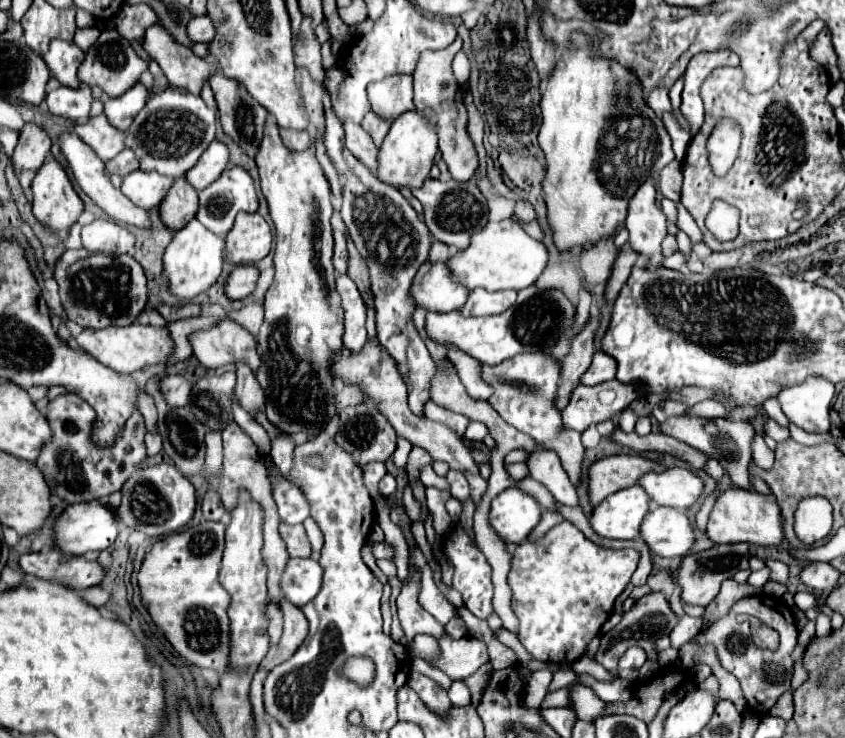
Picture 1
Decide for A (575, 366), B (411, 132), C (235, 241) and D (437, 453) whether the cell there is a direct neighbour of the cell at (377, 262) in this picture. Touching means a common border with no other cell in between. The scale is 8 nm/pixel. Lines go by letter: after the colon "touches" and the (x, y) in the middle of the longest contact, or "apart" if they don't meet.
A: apart
B: touches (385, 182)
C: apart
D: touches (401, 377)

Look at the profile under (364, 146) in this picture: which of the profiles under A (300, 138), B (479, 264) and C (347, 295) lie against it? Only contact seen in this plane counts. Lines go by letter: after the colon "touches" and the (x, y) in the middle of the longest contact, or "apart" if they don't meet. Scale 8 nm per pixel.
A: apart
B: apart
C: apart

